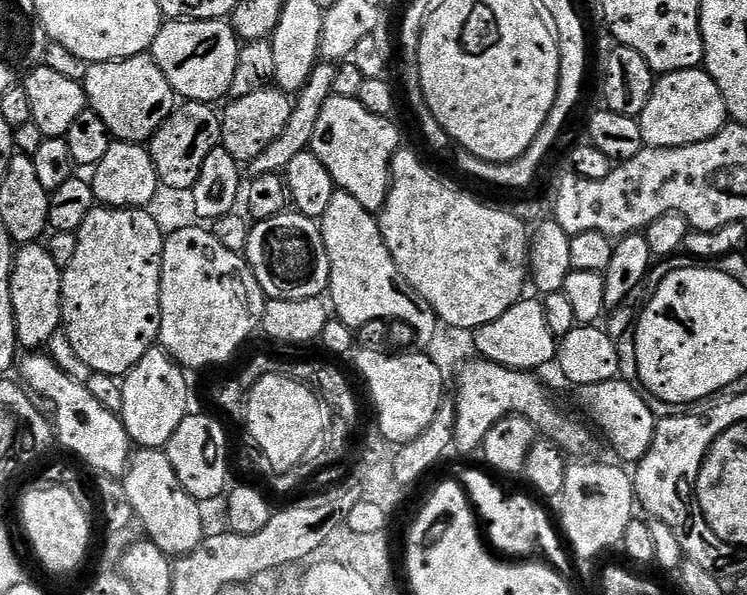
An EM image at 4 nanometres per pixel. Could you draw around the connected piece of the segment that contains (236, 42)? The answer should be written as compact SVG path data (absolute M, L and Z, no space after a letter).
M227 19L173 20L161 23L150 55L170 82L177 97L198 104L212 104L232 90L242 41Z

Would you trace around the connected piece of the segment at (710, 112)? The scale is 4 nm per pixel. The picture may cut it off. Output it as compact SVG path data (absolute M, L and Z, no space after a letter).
M698 67L663 73L653 83L650 102L646 102L646 110L642 110L638 119L647 147L681 148L714 138L729 123L730 117L722 90L718 90L714 78L703 67Z

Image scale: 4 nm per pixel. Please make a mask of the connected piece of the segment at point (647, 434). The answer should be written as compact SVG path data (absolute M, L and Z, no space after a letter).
M617 378L580 388L578 394L581 406L588 411L589 418L600 427L601 434L616 451L615 459L628 466L639 464L640 459L650 450L658 419L650 410L650 406L646 406L641 389L635 384L628 384L625 380Z

